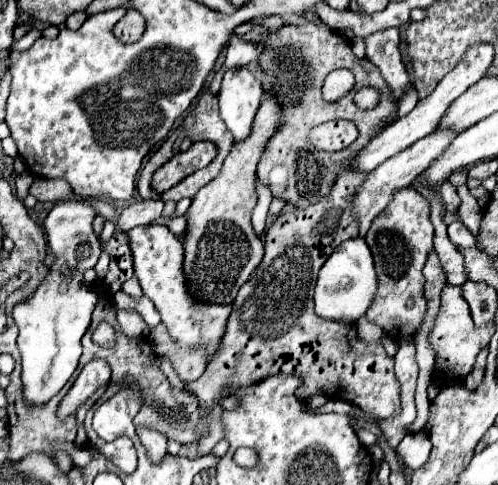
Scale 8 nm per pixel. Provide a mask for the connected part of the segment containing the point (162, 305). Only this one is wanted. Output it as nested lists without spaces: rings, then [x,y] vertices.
[[[149,224],[149,226],[135,226],[135,228],[127,230],[127,236],[129,236],[131,252],[133,252],[135,278],[139,280],[143,294],[159,310],[161,320],[167,326],[171,338],[187,348],[207,344],[209,354],[213,354],[221,340],[225,320],[231,314],[231,306],[229,304],[213,306],[213,304],[193,302],[193,298],[189,296],[187,288],[185,288],[185,278],[181,272],[181,260],[183,260],[181,240],[171,230],[165,230],[165,226]]]

